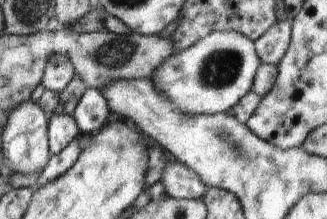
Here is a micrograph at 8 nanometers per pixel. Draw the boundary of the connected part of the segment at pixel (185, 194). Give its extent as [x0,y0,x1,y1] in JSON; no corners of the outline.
[159,159,208,199]

